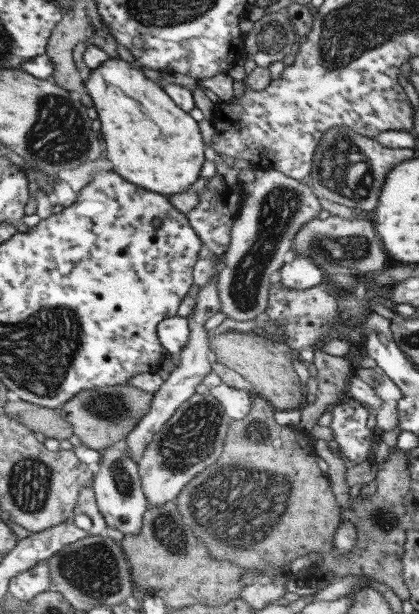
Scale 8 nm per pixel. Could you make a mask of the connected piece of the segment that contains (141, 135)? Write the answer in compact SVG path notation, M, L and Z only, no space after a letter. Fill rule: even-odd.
M120 57L110 58L93 69L84 85L100 113L100 132L106 139L114 171L130 179L130 183L170 197L188 191L199 180L207 147L200 123L166 93L164 85L160 87L136 69L135 63Z

